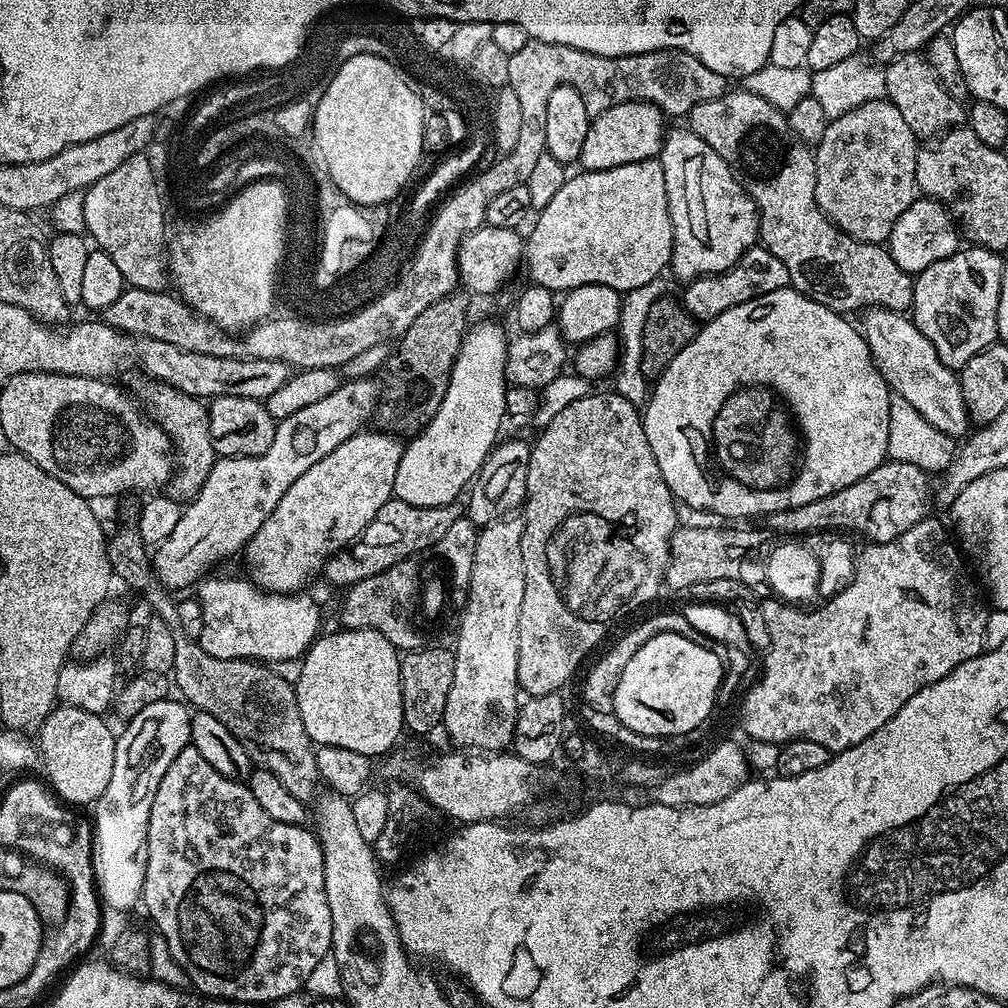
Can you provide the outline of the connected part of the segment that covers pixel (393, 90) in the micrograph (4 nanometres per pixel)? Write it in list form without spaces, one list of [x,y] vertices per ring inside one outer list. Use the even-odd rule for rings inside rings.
[[[362,55],[352,57],[342,65],[332,81],[326,86],[318,102],[318,144],[324,148],[326,175],[336,183],[345,201],[357,206],[385,205],[395,201],[400,191],[408,184],[412,171],[420,164],[420,155],[425,155],[423,146],[426,111],[420,105],[416,92],[403,80],[401,69],[381,57]]]

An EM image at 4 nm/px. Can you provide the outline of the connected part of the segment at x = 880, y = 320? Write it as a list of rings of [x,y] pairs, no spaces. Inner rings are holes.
[[[866,308],[860,318],[859,330],[866,346],[870,346],[870,354],[889,389],[895,395],[906,398],[906,402],[910,402],[918,414],[922,414],[932,426],[938,426],[938,430],[947,436],[967,437],[970,432],[970,417],[962,398],[960,377],[944,365],[942,358],[938,358],[938,350],[930,346],[930,338],[918,330],[911,315],[889,308]]]

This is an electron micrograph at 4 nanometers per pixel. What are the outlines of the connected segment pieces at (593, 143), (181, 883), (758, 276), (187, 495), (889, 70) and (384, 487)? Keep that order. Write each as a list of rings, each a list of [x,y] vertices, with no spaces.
[[[635,100],[610,106],[610,110],[598,114],[586,130],[586,142],[582,145],[579,167],[586,172],[597,172],[659,157],[666,135],[664,123],[664,111],[650,102]]]
[[[186,747],[177,753],[176,757],[164,774],[162,774],[162,782],[158,782],[156,793],[152,799],[150,806],[150,822],[148,823],[148,849],[146,850],[146,874],[144,875],[144,890],[142,893],[142,904],[144,900],[144,908],[148,911],[150,919],[156,923],[156,928],[160,931],[159,939],[167,946],[172,955],[171,963],[186,977],[187,983],[201,997],[215,998],[218,1000],[234,1000],[241,1005],[244,1004],[268,1004],[271,1005],[278,998],[286,998],[290,994],[301,991],[305,987],[308,974],[326,955],[332,951],[332,923],[330,922],[330,902],[326,902],[326,882],[324,881],[324,855],[320,850],[320,841],[316,839],[315,831],[309,830],[307,827],[299,824],[287,824],[286,822],[274,822],[274,818],[270,818],[270,814],[266,814],[266,810],[262,810],[262,806],[258,806],[258,802],[254,799],[254,794],[250,794],[247,783],[239,780],[231,780],[222,774],[218,774],[218,770],[214,770],[214,766],[210,766],[210,762],[206,762],[206,758],[202,758],[202,754],[198,754],[198,750],[194,747]]]
[[[762,246],[748,248],[742,258],[732,268],[718,272],[713,276],[699,276],[683,285],[682,299],[684,308],[698,322],[707,322],[718,318],[718,314],[726,314],[726,310],[734,310],[734,306],[742,306],[742,302],[750,302],[762,294],[770,294],[774,290],[782,290],[790,285],[790,274],[786,274],[786,266],[770,254]]]
[[[148,382],[140,396],[147,415],[168,433],[175,459],[178,461],[178,467],[166,488],[167,495],[181,502],[190,501],[196,497],[198,490],[202,490],[202,482],[206,482],[206,474],[210,474],[212,464],[218,458],[210,438],[210,422],[205,401],[159,382]]]
[[[907,52],[892,60],[883,69],[885,74],[885,97],[898,106],[906,126],[917,138],[935,138],[941,132],[963,125],[966,108],[944,89],[944,84],[936,77],[936,70],[920,52]]]
[[[361,430],[351,436],[338,450],[330,450],[322,462],[314,462],[286,494],[282,494],[282,500],[278,506],[274,506],[274,514],[258,526],[258,530],[248,544],[242,549],[242,557],[248,562],[247,575],[257,588],[265,591],[296,594],[312,575],[323,569],[325,562],[338,551],[351,544],[357,536],[370,526],[374,514],[386,506],[388,500],[393,499],[394,474],[398,474],[398,462],[404,453],[404,444],[393,433],[387,430],[380,432],[368,432]]]

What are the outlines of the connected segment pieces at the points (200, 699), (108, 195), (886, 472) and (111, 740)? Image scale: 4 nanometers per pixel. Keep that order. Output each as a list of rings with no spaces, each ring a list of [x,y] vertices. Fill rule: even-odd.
[[[124,498],[119,501],[119,504],[121,503],[120,520],[124,525],[113,536],[111,533],[107,537],[108,560],[112,564],[113,573],[119,579],[121,576],[124,580],[132,580],[133,586],[141,592],[139,595],[150,604],[153,613],[159,620],[166,622],[166,626],[170,626],[170,630],[174,634],[174,666],[170,676],[174,681],[175,691],[177,688],[181,692],[179,695],[193,709],[206,714],[214,714],[214,718],[218,718],[218,722],[222,722],[222,726],[226,726],[226,730],[230,730],[230,734],[234,734],[234,738],[238,738],[238,742],[248,751],[248,755],[252,757],[253,761],[259,767],[270,769],[278,778],[278,782],[282,782],[282,786],[286,786],[286,790],[290,790],[290,794],[294,794],[294,798],[305,802],[311,801],[317,795],[321,779],[316,765],[316,748],[306,734],[306,726],[302,726],[302,714],[298,714],[298,698],[294,684],[280,677],[275,667],[258,660],[214,658],[210,654],[206,654],[206,650],[202,650],[199,642],[182,630],[182,626],[178,622],[177,597],[156,579],[156,573],[152,571],[149,549],[144,543],[139,523],[137,523],[137,505],[135,503],[132,505],[128,500],[131,499]]]
[[[141,154],[126,158],[118,170],[106,174],[106,178],[98,178],[98,182],[86,189],[84,226],[91,243],[114,258],[118,270],[122,270],[125,285],[161,290],[170,280],[166,267],[166,232],[159,225],[159,204],[151,177],[152,160],[146,157]]]
[[[888,460],[880,464],[878,470],[870,470],[870,474],[866,474],[866,478],[858,478],[858,482],[854,482],[854,486],[845,486],[843,490],[834,490],[834,494],[826,494],[826,498],[818,498],[818,502],[806,502],[806,506],[794,506],[786,510],[771,512],[766,517],[766,524],[773,533],[781,532],[781,537],[784,538],[804,538],[807,532],[828,532],[831,528],[837,528],[835,530],[837,533],[857,532],[858,535],[865,536],[863,538],[865,541],[873,544],[885,544],[898,538],[898,534],[906,534],[906,530],[910,530],[910,526],[914,526],[919,520],[923,520],[929,515],[930,484],[928,488],[928,480],[930,480],[929,473],[924,472],[918,466],[910,466],[910,462]]]
[[[61,703],[44,717],[38,729],[38,756],[42,764],[44,760],[47,783],[65,805],[95,805],[110,782],[110,774],[114,774],[117,733],[108,729],[104,719],[99,712],[87,712]]]

